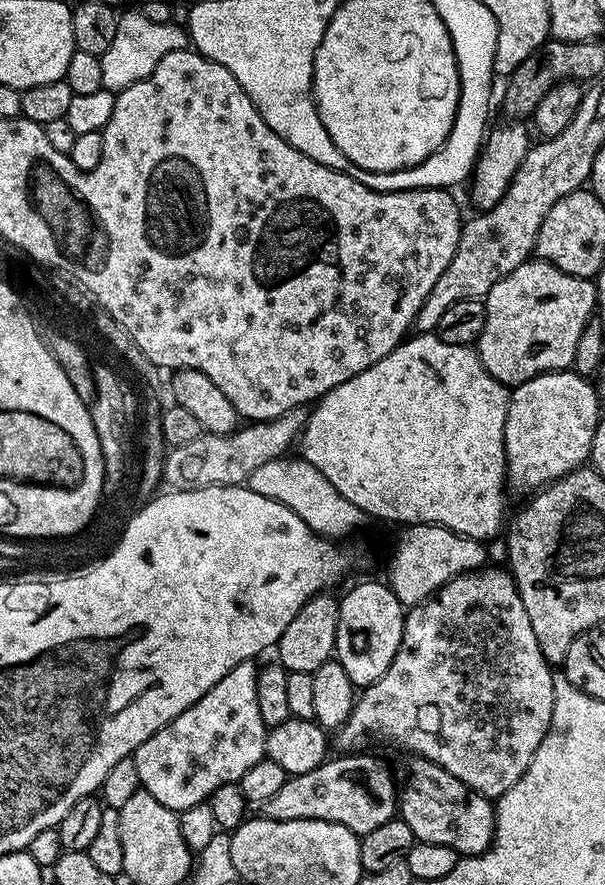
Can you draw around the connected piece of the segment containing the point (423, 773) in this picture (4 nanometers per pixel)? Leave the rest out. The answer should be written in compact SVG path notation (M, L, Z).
M423 758L413 759L409 766L409 784L399 789L398 792L398 816L414 830L417 841L422 844L437 844L438 846L450 846L461 857L479 856L480 853L492 847L492 837L496 835L496 810L493 801L480 792L475 792L454 774L450 774L442 766L435 764L433 760Z

